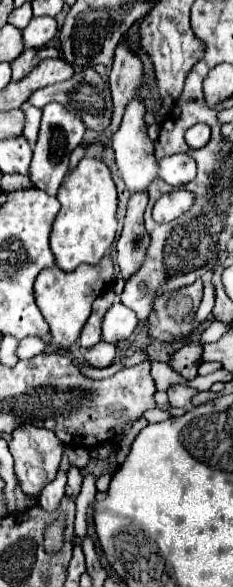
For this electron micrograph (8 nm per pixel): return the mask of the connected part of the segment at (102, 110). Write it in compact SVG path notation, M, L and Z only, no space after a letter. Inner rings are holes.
M87 68L83 72L77 70L73 78L65 80L65 82L59 82L59 84L45 86L45 88L41 88L35 94L29 96L29 104L35 104L37 108L43 108L49 102L59 102L69 112L79 114L83 118L85 126L91 128L91 130L105 130L109 126L109 122L111 122L111 112L113 112L111 90L109 90L109 86L103 82L103 78L93 68Z

